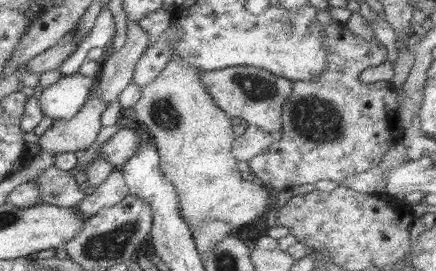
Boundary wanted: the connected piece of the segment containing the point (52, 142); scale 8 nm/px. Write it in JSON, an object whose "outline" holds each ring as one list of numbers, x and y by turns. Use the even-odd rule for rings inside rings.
{"outline":[[96,80,90,97,75,117,55,121,51,128,39,135,36,144,40,148,40,154,87,150,97,140,99,130,103,127,101,116,106,107,107,104,102,101,102,96,98,96]]}

